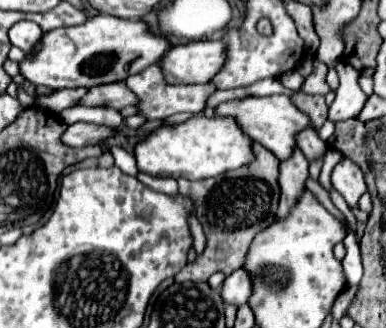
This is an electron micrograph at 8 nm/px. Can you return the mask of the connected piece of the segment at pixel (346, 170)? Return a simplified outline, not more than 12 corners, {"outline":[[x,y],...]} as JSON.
{"outline":[[341,158],[331,174],[335,190],[355,208],[367,192],[359,166]]}

